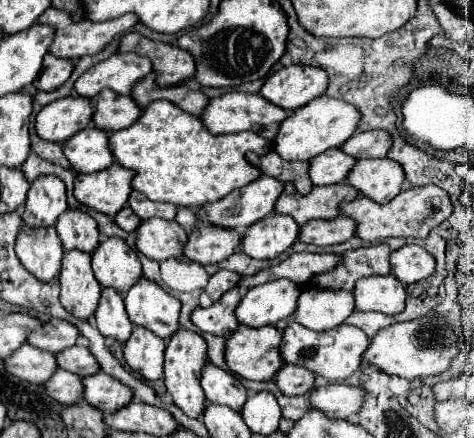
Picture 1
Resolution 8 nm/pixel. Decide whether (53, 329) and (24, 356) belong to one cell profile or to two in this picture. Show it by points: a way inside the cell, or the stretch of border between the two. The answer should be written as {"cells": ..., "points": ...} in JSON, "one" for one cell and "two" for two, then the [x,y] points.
{"cells":"two","points":[[26,342],[30,346],[37,347],[37,349],[42,349],[43,351],[50,351],[54,354]]}

